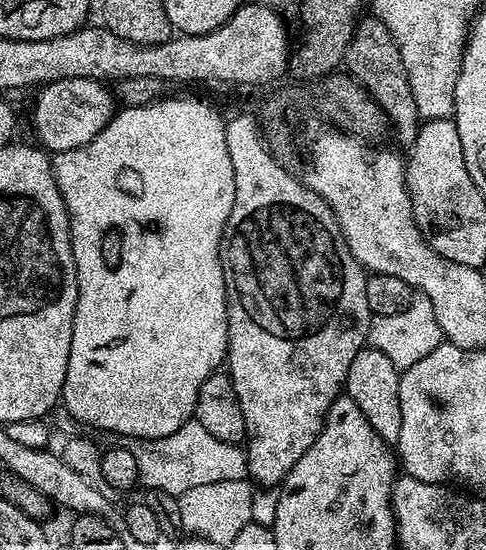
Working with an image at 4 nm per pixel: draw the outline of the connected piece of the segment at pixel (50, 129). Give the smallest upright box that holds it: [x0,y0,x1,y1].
[32,78,118,152]

